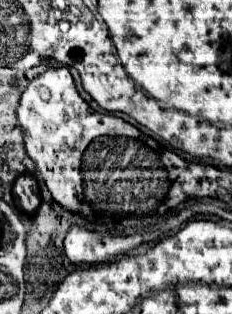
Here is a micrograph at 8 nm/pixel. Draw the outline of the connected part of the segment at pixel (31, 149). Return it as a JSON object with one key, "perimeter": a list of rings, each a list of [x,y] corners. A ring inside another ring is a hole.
{"perimeter":[[[67,67],[49,69],[43,75],[35,77],[21,95],[17,117],[25,133],[27,155],[35,161],[37,171],[49,185],[47,189],[51,191],[53,199],[73,213],[77,213],[83,203],[83,189],[79,195],[79,187],[83,187],[81,157],[87,145],[99,135],[141,135],[137,127],[125,123],[123,119],[115,115],[103,115],[91,109],[79,95]]]}

